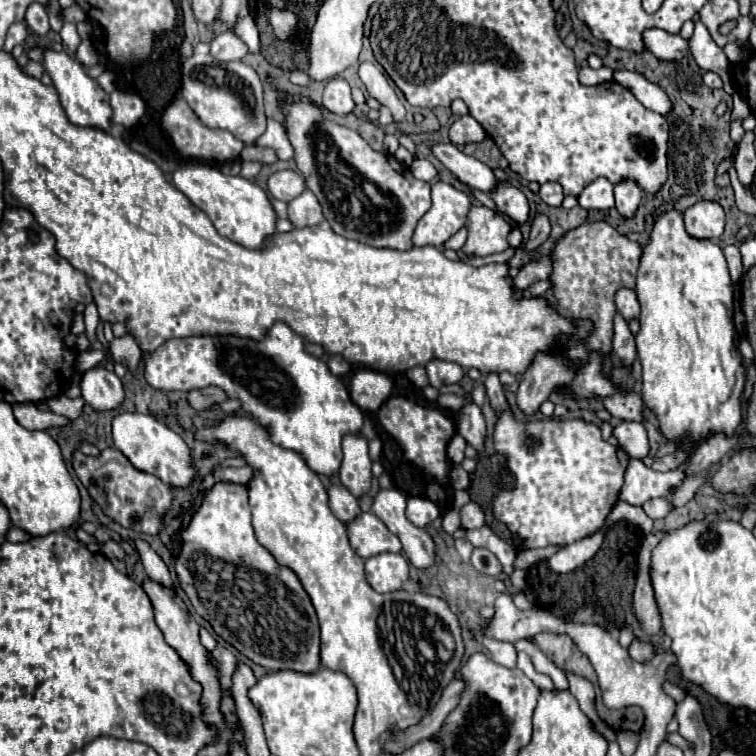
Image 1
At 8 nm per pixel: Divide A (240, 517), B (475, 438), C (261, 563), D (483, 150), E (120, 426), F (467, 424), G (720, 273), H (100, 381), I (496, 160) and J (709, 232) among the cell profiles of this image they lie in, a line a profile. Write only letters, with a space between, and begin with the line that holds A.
A C
B F
D I
E
G
H
J

